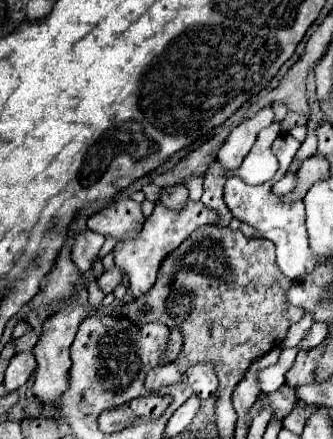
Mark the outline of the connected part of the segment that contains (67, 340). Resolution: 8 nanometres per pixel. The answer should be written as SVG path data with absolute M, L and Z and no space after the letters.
M72 301L66 303L66 307L52 315L46 323L44 323L44 333L40 337L40 341L36 343L34 347L34 355L36 355L36 361L38 361L38 367L36 367L36 381L34 381L34 395L42 401L42 405L46 407L56 407L56 403L60 401L60 397L66 393L68 389L68 369L72 365L70 361L70 345L76 337L76 331L80 327L80 323L86 319L88 311Z

